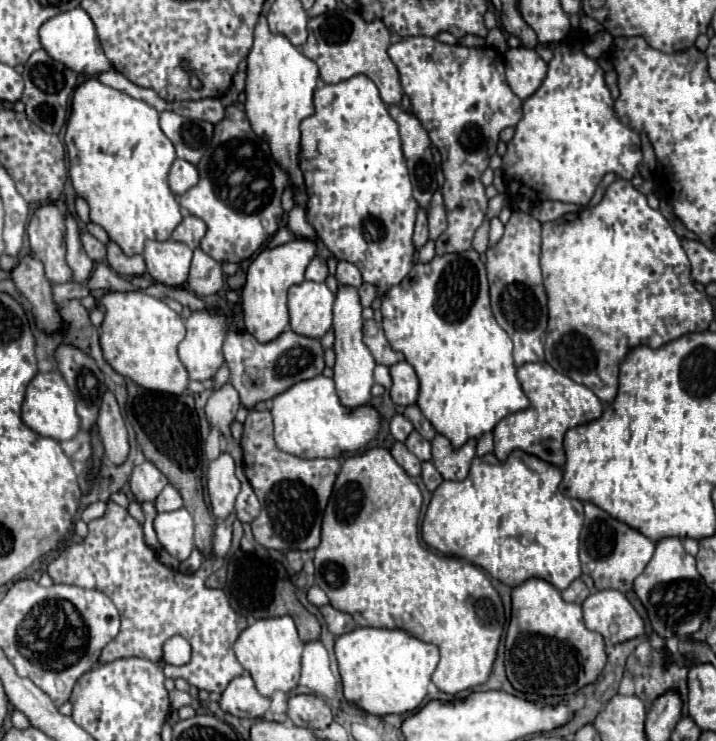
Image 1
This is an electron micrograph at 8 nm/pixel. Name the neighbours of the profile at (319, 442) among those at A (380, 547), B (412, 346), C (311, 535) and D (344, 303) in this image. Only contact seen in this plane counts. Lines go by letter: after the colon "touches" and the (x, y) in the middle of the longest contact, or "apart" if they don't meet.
A: touches (358, 451)
B: apart
C: touches (288, 451)
D: touches (341, 400)

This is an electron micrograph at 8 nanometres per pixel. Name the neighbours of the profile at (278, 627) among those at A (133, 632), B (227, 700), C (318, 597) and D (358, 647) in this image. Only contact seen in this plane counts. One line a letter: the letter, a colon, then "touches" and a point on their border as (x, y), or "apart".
A: touches (234, 651)
B: touches (255, 686)
C: apart
D: apart

